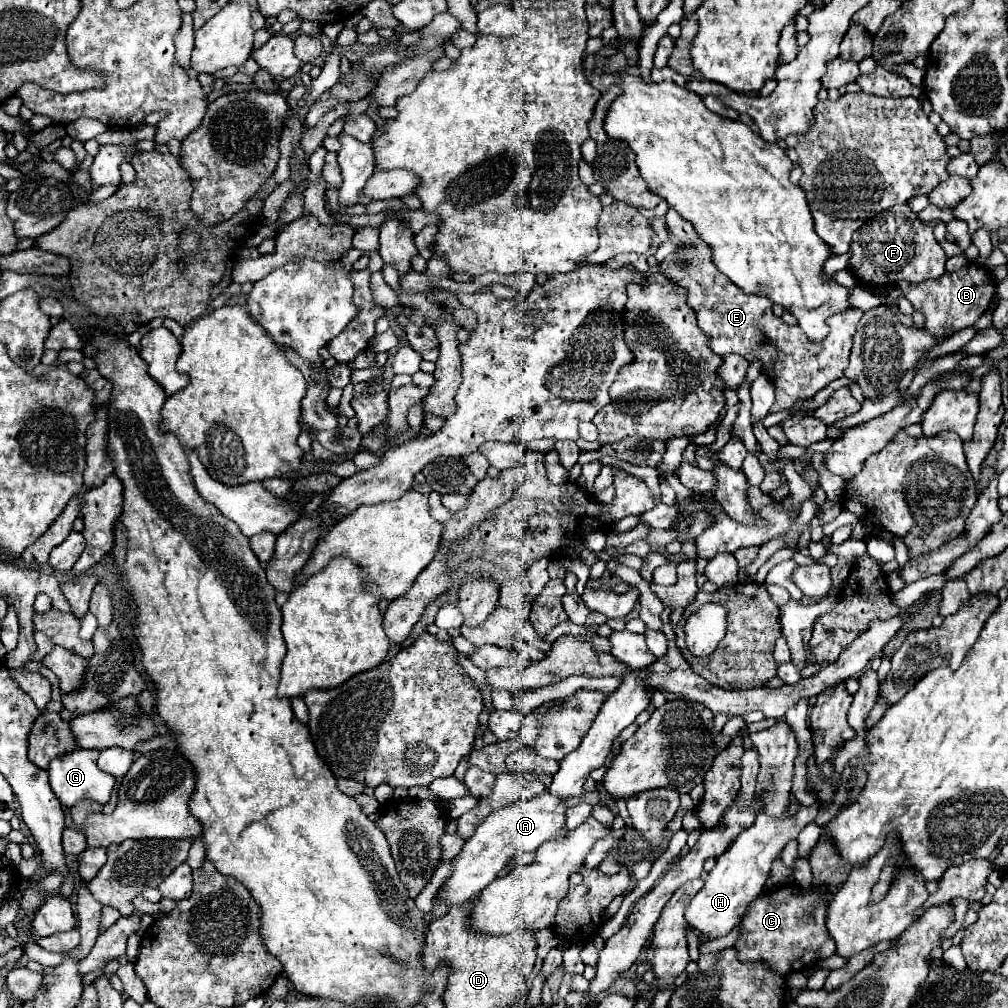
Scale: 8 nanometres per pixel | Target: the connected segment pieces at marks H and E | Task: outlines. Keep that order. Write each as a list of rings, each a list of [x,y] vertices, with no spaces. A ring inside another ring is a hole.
[[[817,805],[811,807],[799,807],[799,813],[795,817],[783,815],[779,819],[767,817],[765,813],[759,813],[755,819],[755,825],[745,829],[731,847],[717,857],[715,867],[709,871],[703,889],[693,897],[689,907],[685,909],[685,921],[703,937],[717,939],[727,935],[735,925],[741,923],[747,905],[759,897],[763,891],[765,879],[769,877],[771,863],[781,853],[785,843],[789,839],[797,839],[799,831],[809,825],[817,815]]]
[[[703,239],[679,243],[679,251],[667,255],[659,263],[659,271],[687,291],[687,305],[691,305],[691,309],[697,313],[699,329],[709,337],[709,347],[713,353],[721,357],[727,353],[737,353],[749,363],[755,359],[763,363],[761,373],[767,375],[775,387],[775,405],[769,413],[791,409],[799,397],[811,399],[831,381],[843,377],[855,327],[863,317],[861,309],[847,309],[847,313],[837,313],[831,317],[831,333],[819,341],[819,345],[815,345],[813,341],[805,341],[807,336],[798,325],[785,325],[783,319],[773,315],[773,303],[769,297],[745,295],[737,285],[727,281],[727,277],[715,269],[711,261],[711,247],[705,245]]]

